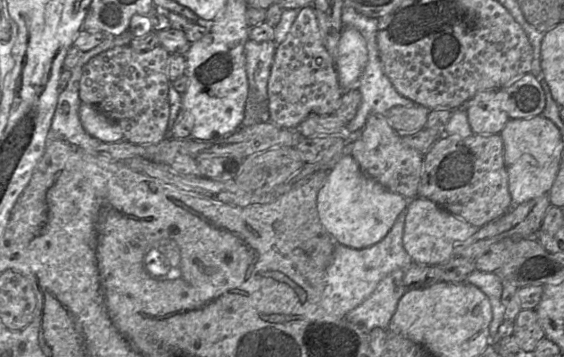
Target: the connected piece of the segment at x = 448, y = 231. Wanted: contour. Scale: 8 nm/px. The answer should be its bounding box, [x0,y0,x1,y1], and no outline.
[403,197,477,266]

